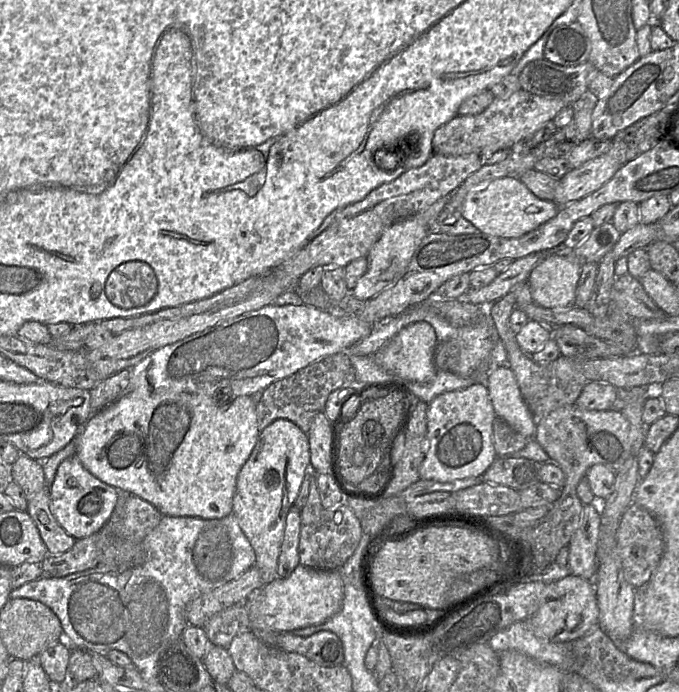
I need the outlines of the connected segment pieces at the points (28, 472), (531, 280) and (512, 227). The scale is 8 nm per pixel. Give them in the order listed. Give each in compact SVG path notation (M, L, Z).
M24 454L10 465L10 478L22 488L27 501L46 486L42 462Z
M565 249L550 254L527 279L534 303L549 309L574 306L581 269L582 265Z
M507 176L473 188L462 204L461 214L479 232L497 237L518 238L554 218L558 208L554 201L536 197L519 177Z

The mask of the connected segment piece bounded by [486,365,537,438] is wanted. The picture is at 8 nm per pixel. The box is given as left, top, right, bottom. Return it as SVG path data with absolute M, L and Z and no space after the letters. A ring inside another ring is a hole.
M508 365L494 369L488 375L486 387L488 388L489 398L497 417L505 421L512 429L523 436L534 438L537 419L524 401L512 369Z

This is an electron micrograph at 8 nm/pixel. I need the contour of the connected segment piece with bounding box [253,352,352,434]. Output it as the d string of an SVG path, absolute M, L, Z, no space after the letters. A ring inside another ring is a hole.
M349 352L322 357L294 374L275 381L256 397L258 428L262 431L276 419L287 419L307 434L314 416L324 411L329 395L351 379L352 364Z

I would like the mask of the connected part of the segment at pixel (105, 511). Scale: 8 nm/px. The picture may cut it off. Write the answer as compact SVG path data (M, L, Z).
M73 455L65 458L58 466L49 494L53 516L69 535L78 540L98 532L104 526L114 511L121 492L91 474Z

